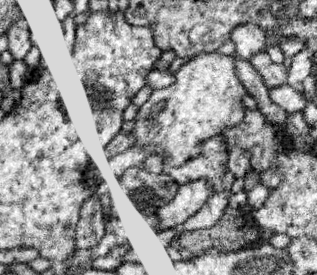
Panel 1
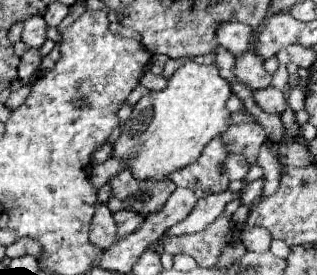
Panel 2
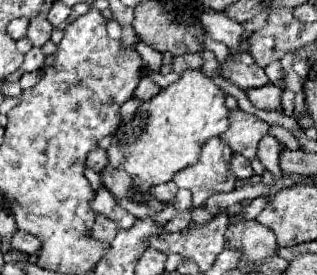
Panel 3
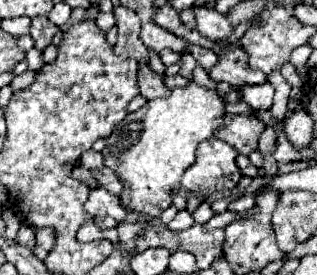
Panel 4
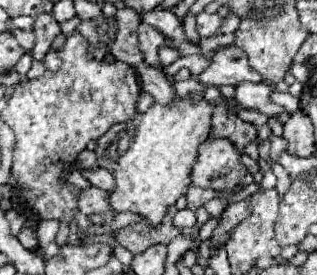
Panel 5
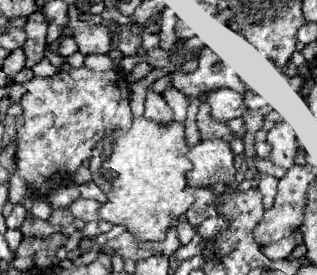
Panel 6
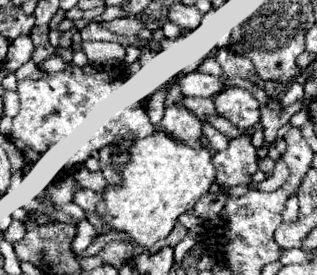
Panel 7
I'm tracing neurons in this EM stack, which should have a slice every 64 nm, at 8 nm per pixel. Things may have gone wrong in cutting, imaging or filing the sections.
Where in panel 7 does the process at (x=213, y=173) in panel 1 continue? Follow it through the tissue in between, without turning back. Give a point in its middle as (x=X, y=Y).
(x=235, y=166)

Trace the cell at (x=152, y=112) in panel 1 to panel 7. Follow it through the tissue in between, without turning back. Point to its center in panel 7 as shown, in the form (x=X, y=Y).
(x=154, y=181)

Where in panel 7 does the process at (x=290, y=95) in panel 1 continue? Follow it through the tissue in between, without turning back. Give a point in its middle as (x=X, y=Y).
(x=237, y=104)

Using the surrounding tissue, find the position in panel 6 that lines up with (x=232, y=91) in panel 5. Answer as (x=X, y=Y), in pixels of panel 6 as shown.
(x=215, y=99)

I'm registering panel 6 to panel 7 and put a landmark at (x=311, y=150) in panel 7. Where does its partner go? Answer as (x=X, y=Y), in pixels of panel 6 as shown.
(x=293, y=150)

